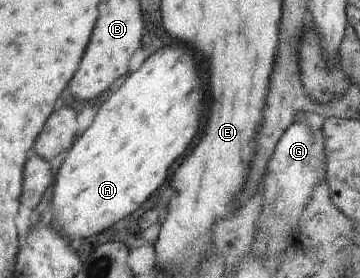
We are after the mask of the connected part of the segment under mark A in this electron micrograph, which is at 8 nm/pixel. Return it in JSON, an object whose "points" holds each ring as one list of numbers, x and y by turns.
{"points":[[165,46,150,54,137,71,125,77,122,85,98,105,92,124,68,150,58,169,48,208,53,228,77,245,80,240,98,235,116,225,120,219,132,215,156,193,156,189,164,183,164,171,168,171,194,141,204,113,204,107,198,105,202,93,204,87,194,55,186,47]]}

